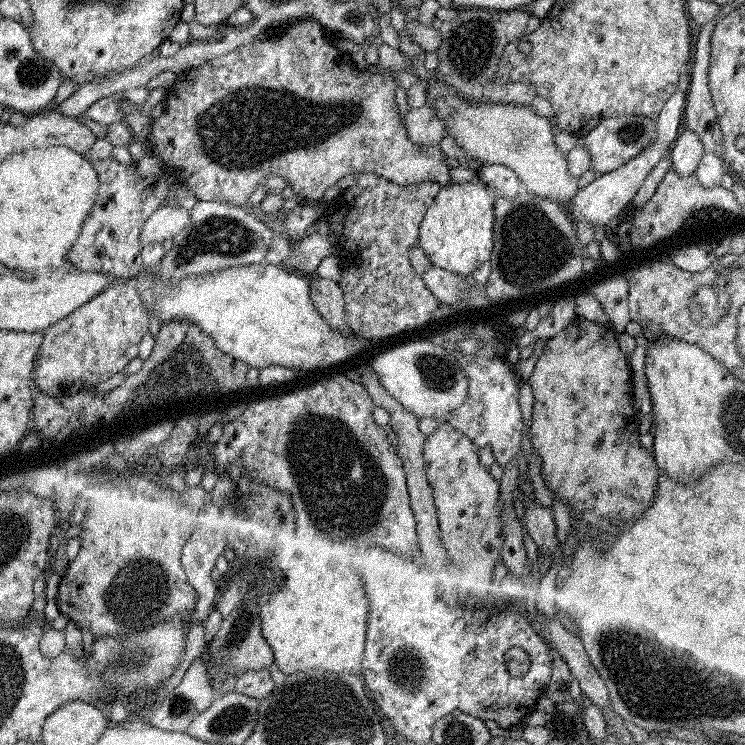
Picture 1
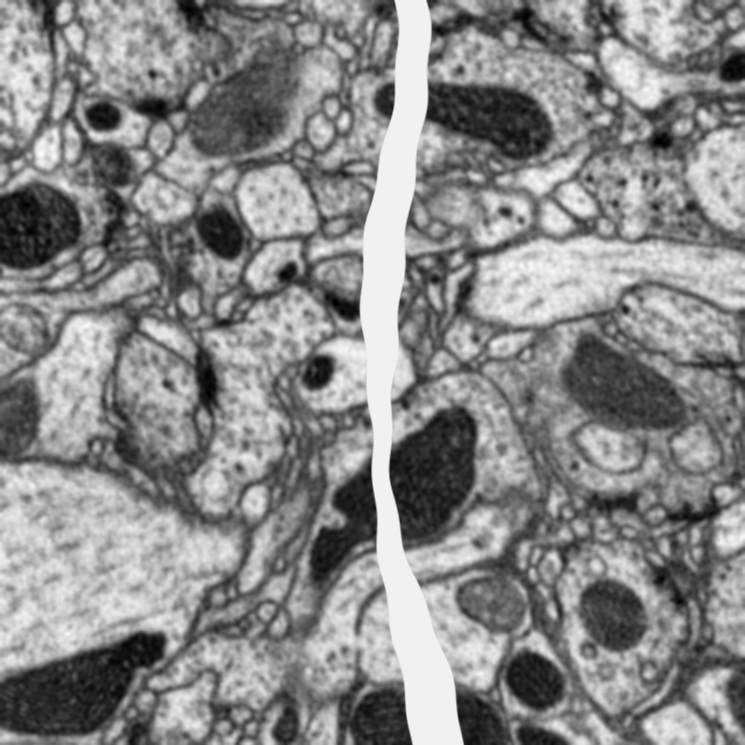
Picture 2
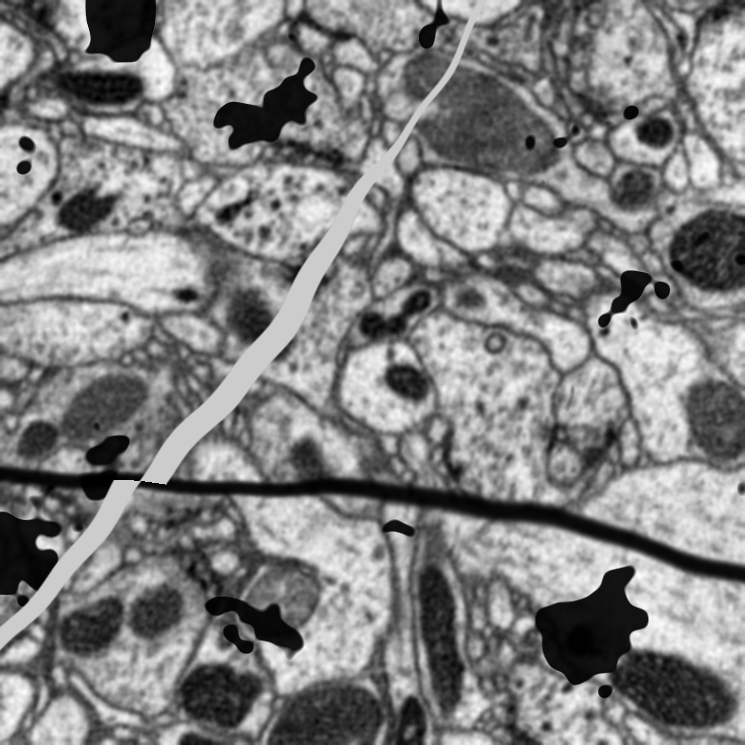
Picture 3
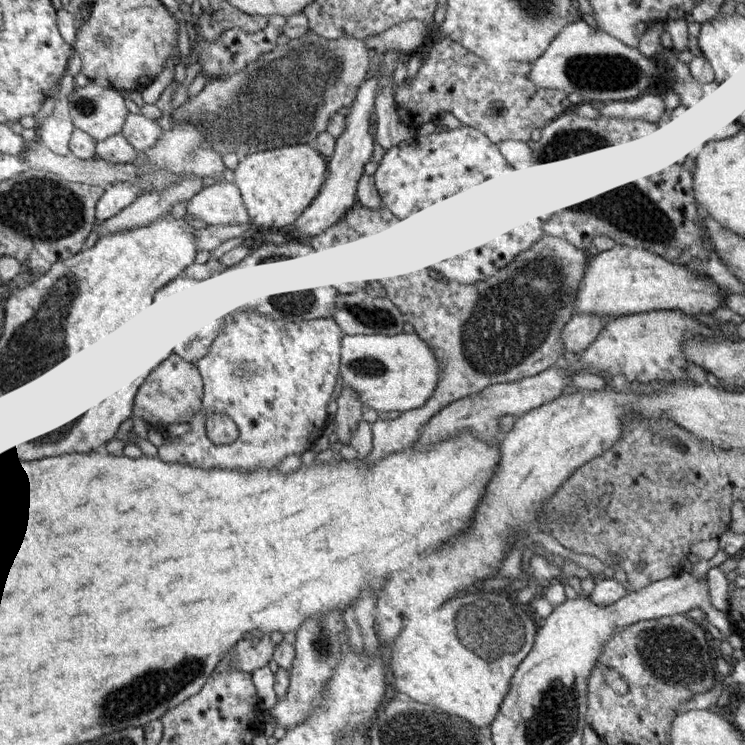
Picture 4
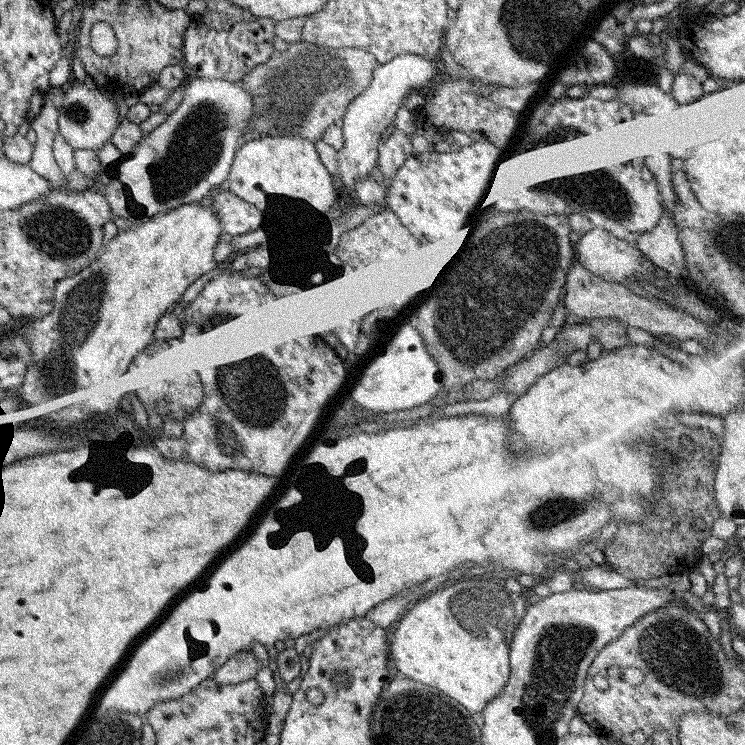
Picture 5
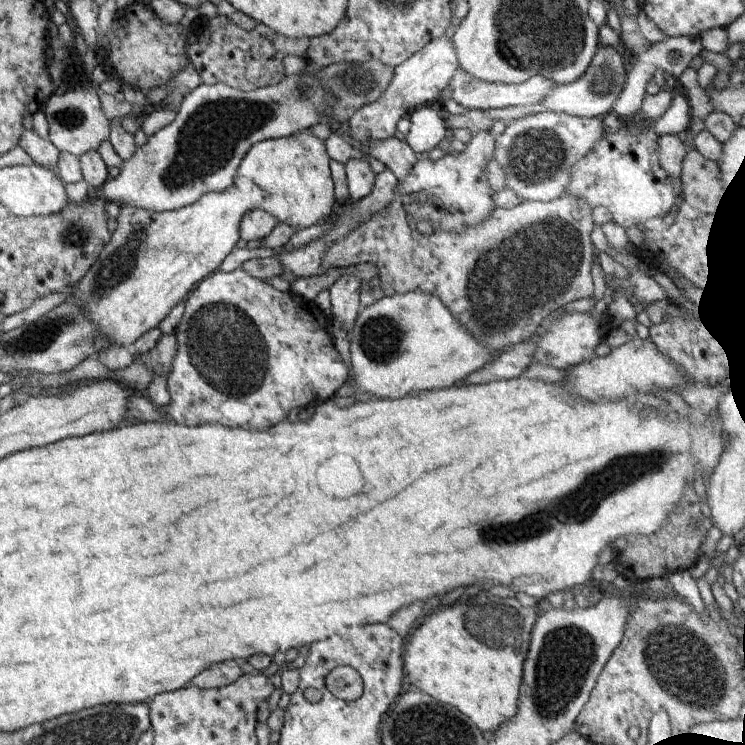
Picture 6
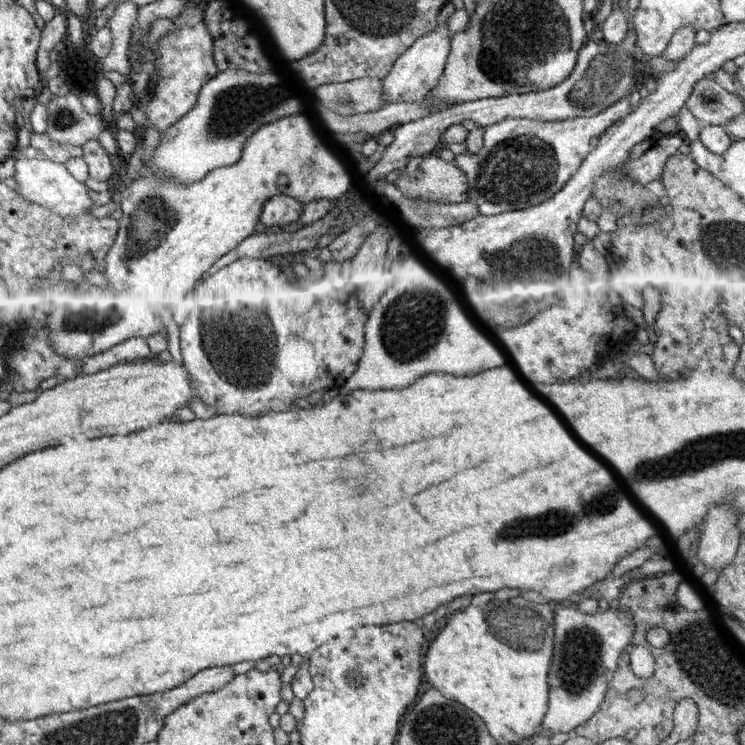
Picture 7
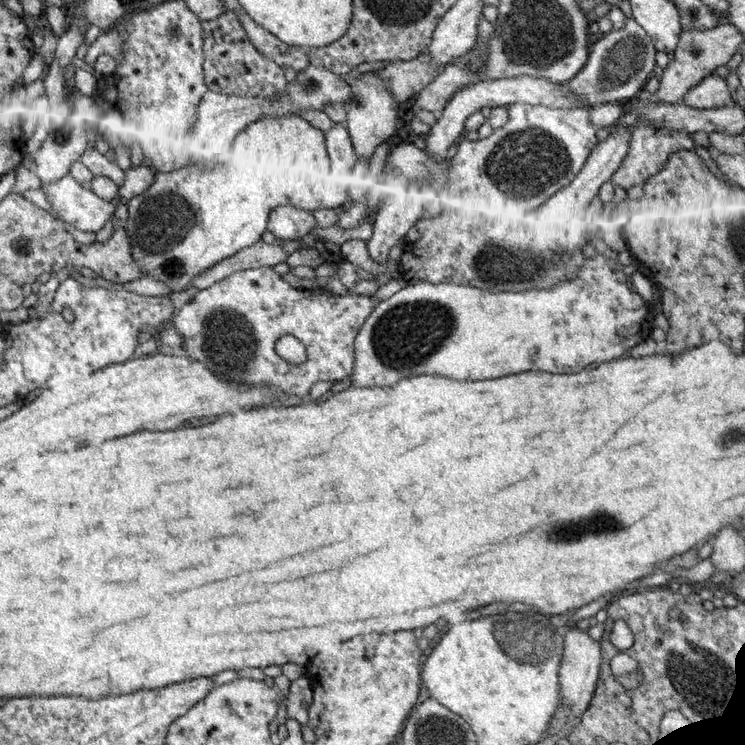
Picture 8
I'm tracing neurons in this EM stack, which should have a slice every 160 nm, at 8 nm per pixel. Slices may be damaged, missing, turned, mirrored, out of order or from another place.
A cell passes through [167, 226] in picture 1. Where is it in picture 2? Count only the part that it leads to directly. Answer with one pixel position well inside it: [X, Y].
[571, 195]

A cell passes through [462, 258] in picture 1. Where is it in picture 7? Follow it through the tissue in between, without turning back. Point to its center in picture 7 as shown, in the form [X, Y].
[170, 234]

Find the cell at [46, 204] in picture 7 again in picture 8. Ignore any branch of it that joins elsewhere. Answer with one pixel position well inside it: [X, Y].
[85, 210]

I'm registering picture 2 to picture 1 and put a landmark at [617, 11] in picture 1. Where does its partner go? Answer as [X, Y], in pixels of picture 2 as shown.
[131, 1]

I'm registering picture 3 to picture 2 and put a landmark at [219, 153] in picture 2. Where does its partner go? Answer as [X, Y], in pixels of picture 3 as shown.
[522, 164]

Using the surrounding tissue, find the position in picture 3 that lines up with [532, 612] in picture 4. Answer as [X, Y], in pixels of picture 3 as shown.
[232, 589]

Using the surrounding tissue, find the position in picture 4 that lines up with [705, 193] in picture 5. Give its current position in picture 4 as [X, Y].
[726, 202]

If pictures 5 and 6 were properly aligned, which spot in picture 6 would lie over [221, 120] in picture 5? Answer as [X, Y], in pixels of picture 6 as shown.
[226, 128]

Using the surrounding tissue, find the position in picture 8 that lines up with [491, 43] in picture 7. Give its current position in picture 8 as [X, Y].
[501, 33]

